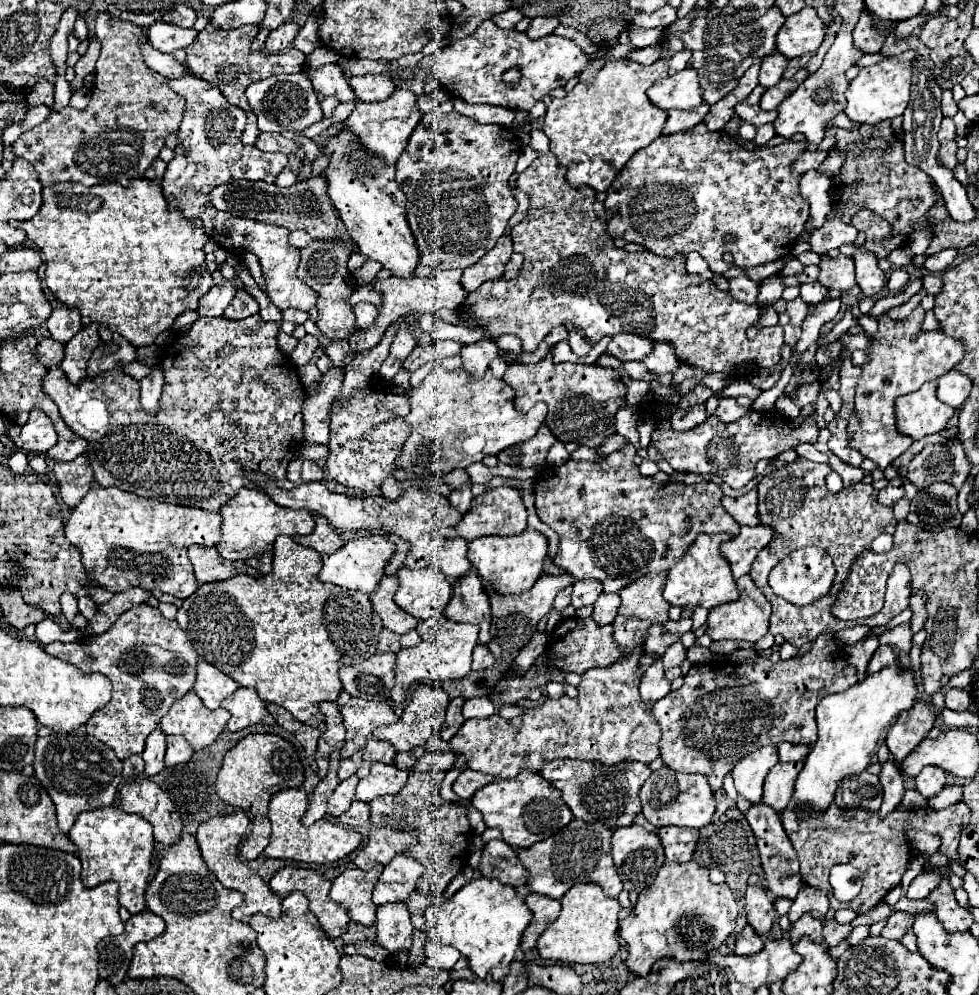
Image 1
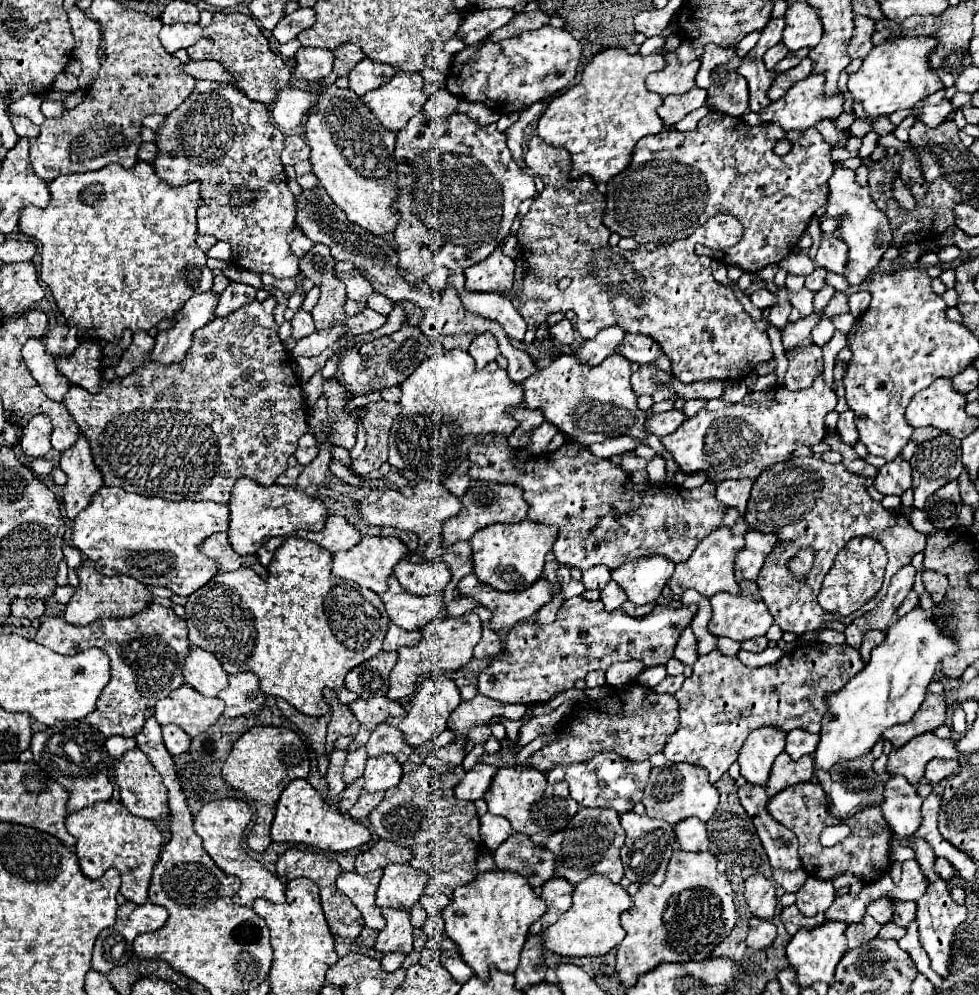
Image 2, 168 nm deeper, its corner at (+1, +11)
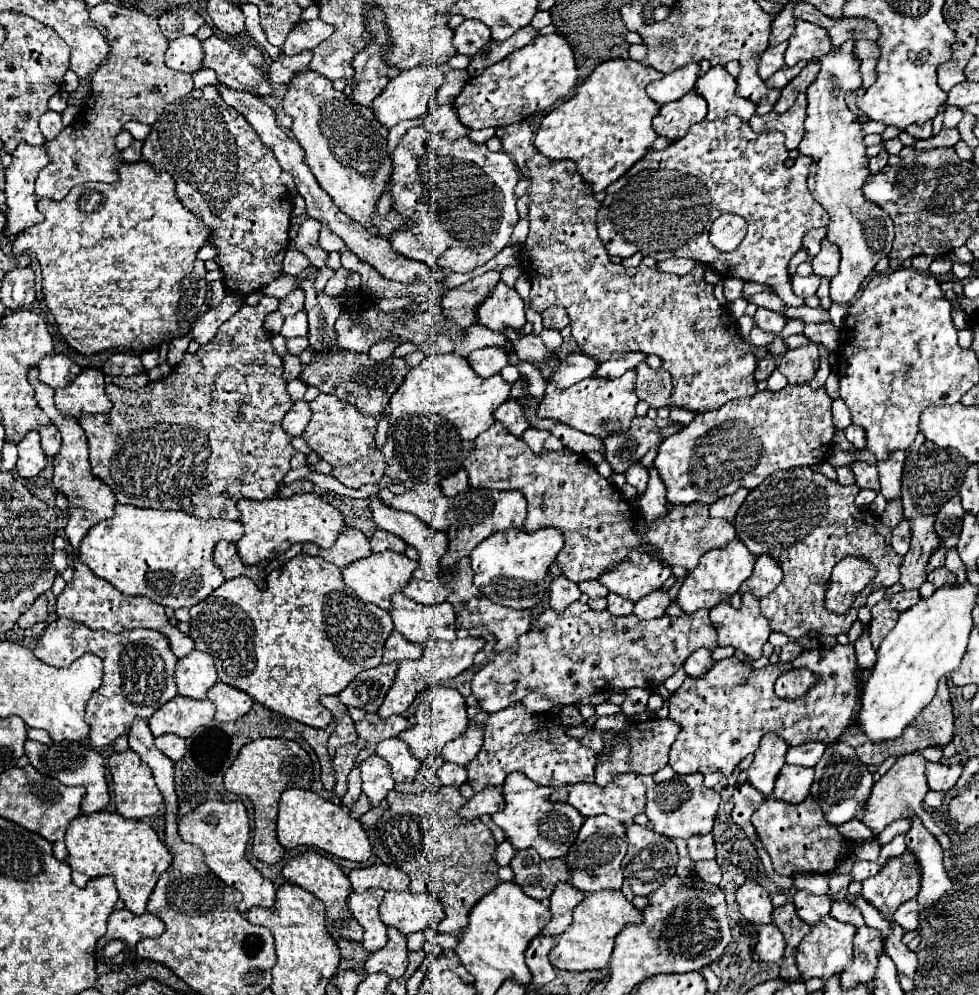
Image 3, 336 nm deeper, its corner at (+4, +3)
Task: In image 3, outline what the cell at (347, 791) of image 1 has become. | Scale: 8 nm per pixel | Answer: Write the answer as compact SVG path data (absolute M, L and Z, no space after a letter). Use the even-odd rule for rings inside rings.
M362 793L360 797L358 797L358 801L352 805L352 809L350 809L350 817L354 817L354 819L358 819L360 815L364 815L366 811L370 809L370 803L368 803L368 797Z

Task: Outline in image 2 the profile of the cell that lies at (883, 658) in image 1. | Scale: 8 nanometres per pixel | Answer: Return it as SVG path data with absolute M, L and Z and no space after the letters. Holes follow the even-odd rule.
M867 631L867 633L865 633L865 637L863 637L863 645L861 645L861 649L859 649L863 661L869 661L869 653L871 653L871 649L877 647L883 639L885 639L885 633L883 633L883 631Z

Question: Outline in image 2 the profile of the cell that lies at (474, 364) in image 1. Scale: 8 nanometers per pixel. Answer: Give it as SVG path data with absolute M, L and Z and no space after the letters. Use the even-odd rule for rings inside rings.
M489 331L477 335L477 337L473 339L471 347L469 347L469 355L475 359L477 369L481 369L481 367L485 367L487 363L495 361L499 353L501 353L501 351L499 351L497 339L495 339L493 333L489 333Z

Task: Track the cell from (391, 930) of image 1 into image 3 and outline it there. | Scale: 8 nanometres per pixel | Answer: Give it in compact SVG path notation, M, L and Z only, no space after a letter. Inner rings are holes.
M390 927L388 929L388 943L386 947L374 951L364 969L366 973L378 973L384 971L388 973L392 979L394 977L402 977L408 965L408 949L406 949L406 935L402 935L400 929Z

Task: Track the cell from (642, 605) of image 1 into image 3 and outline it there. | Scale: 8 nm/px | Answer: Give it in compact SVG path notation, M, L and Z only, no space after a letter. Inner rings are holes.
M634 553L626 565L618 565L612 571L602 573L598 579L608 587L608 591L636 603L648 593L660 589L670 575L672 569L668 565L660 565L660 561L650 559L650 555Z

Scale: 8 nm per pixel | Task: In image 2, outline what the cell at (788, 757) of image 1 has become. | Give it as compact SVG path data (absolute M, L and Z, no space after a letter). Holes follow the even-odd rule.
M797 729L793 733L787 733L785 753L789 753L789 757L793 757L793 759L799 759L803 755L813 755L817 749L817 743L819 743L819 735Z

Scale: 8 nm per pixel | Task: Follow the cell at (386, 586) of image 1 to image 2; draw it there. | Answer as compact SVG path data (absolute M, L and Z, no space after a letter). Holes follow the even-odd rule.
M389 577L389 589L381 595L389 619L407 631L417 631L429 621L447 619L449 613L445 611L443 593L433 597L419 597L411 595L401 589L397 577Z

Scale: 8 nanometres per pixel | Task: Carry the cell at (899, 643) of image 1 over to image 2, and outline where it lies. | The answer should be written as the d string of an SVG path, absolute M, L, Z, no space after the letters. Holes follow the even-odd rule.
M911 591L911 593L905 597L905 601L899 605L897 615L899 615L899 617L903 617L905 613L909 613L909 609L915 609L915 607L917 607L917 603L919 603L919 595L917 595L915 591Z

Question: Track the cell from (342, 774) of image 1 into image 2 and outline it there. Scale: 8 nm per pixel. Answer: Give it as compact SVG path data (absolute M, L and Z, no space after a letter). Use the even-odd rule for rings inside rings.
M365 747L353 751L347 755L347 763L343 767L343 781L345 785L351 785L355 779L359 779L365 771L365 761L367 761L367 751Z

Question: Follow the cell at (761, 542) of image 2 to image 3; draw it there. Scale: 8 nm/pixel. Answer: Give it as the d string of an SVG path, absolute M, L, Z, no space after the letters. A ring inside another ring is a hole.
M762 553L756 557L756 565L752 575L744 581L740 593L750 591L754 593L758 599L766 597L766 593L770 593L770 589L774 589L774 585L778 585L778 581L782 579L782 569L778 565L776 559L772 559L770 555Z

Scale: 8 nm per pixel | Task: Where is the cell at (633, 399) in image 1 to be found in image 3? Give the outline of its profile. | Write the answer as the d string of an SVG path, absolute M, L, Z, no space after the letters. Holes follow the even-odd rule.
M640 363L636 367L636 395L640 401L646 401L652 409L670 409L670 393L670 373L664 369L650 369L646 363Z

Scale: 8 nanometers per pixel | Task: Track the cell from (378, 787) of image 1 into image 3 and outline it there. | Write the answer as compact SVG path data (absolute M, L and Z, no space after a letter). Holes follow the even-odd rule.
M372 755L364 763L360 763L360 771L364 779L364 793L368 795L370 805L378 807L380 801L394 787L394 781L390 777L390 765L388 761L382 761L378 755Z

